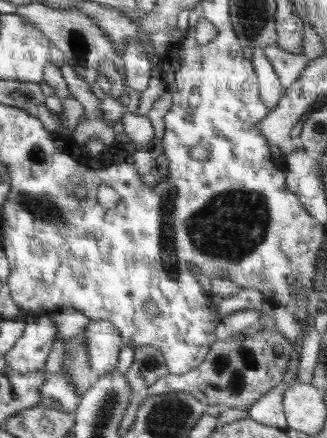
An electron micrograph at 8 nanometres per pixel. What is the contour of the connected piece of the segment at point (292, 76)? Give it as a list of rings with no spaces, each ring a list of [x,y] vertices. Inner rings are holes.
[[[277,45],[266,46],[263,52],[275,69],[282,92],[300,77],[304,68],[309,64],[306,54],[290,53]]]

